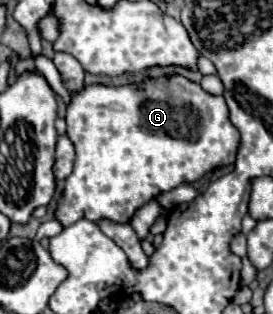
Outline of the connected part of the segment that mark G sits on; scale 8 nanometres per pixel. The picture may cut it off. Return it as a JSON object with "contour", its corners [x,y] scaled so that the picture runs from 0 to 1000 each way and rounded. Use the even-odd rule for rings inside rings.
{"contour":[[[656,236],[538,248],[516,268],[311,274],[260,312],[238,382],[245,433],[275,465],[275,522],[260,561],[238,567],[201,669],[201,701],[231,720],[297,694],[341,701],[348,713],[377,694],[465,713],[531,643],[575,631],[590,611],[619,611],[663,586],[700,586],[795,535],[846,529],[868,471],[883,465],[883,433],[839,389],[839,350],[817,306],[780,306],[751,293],[736,268]]]}

